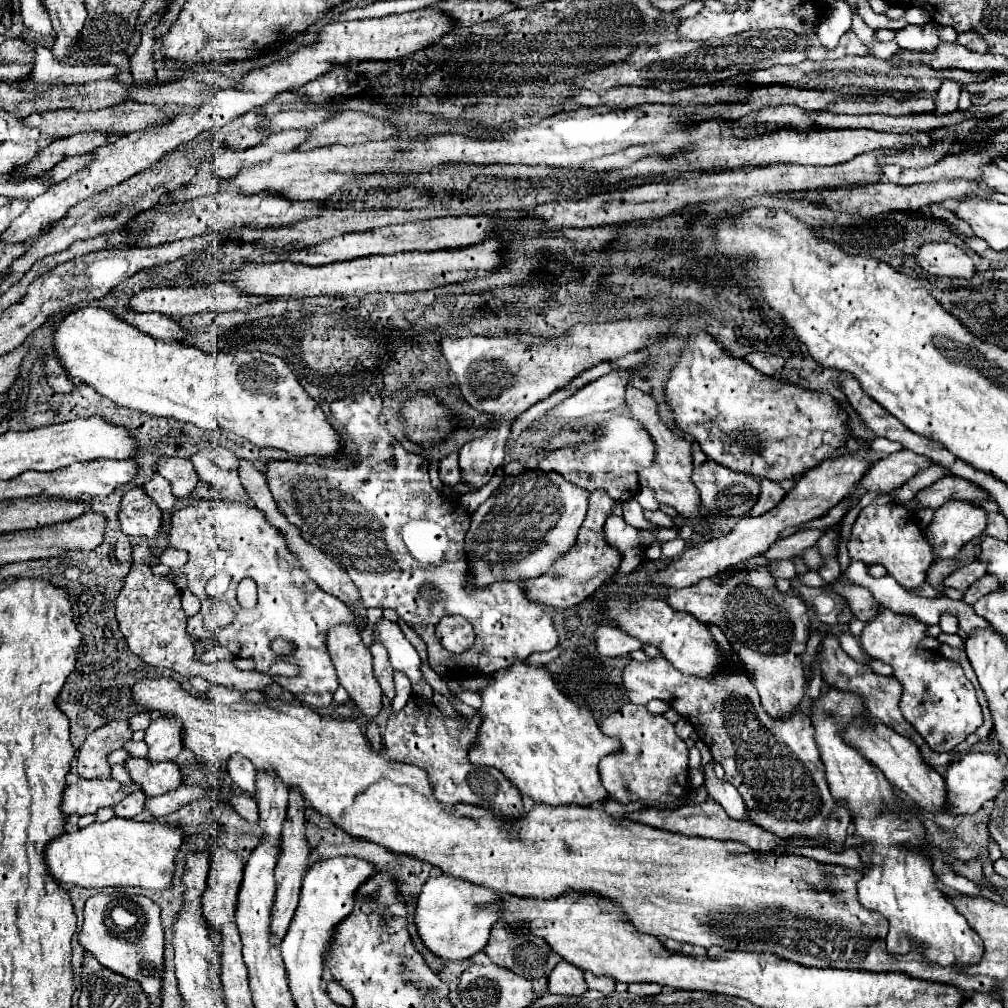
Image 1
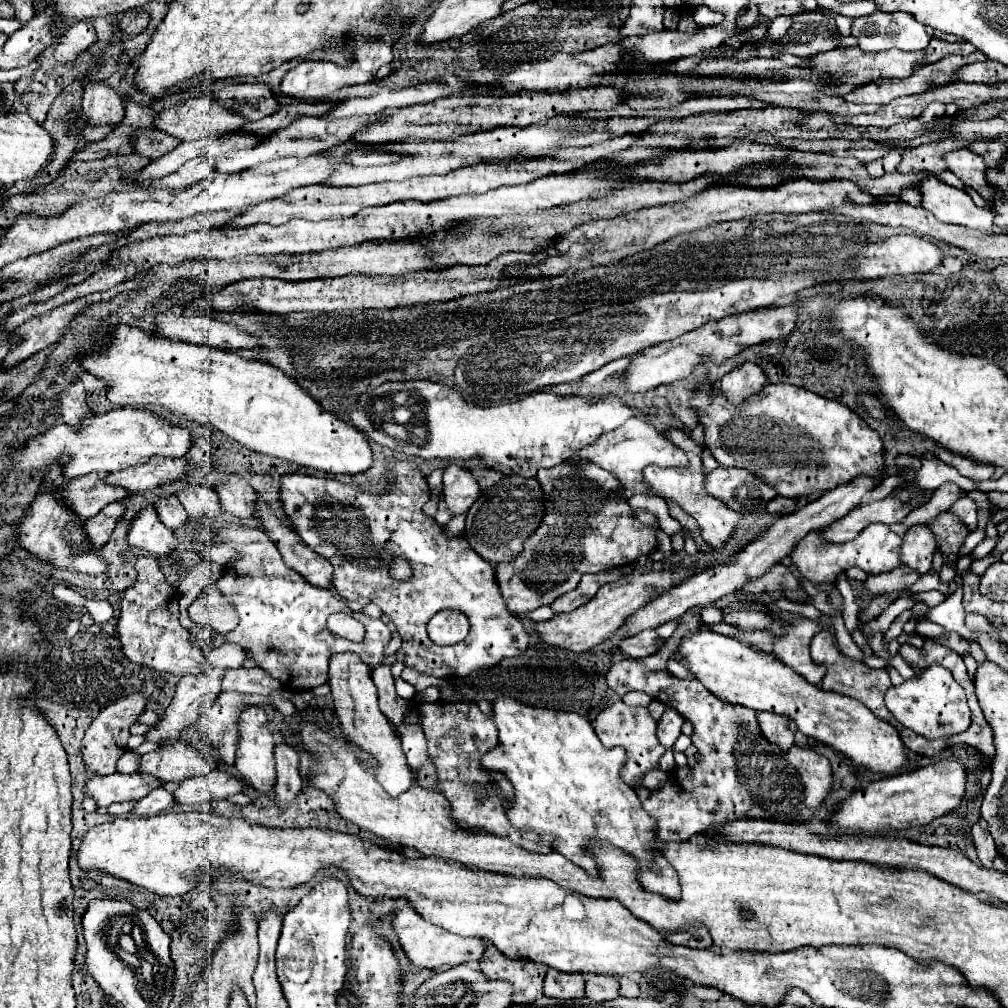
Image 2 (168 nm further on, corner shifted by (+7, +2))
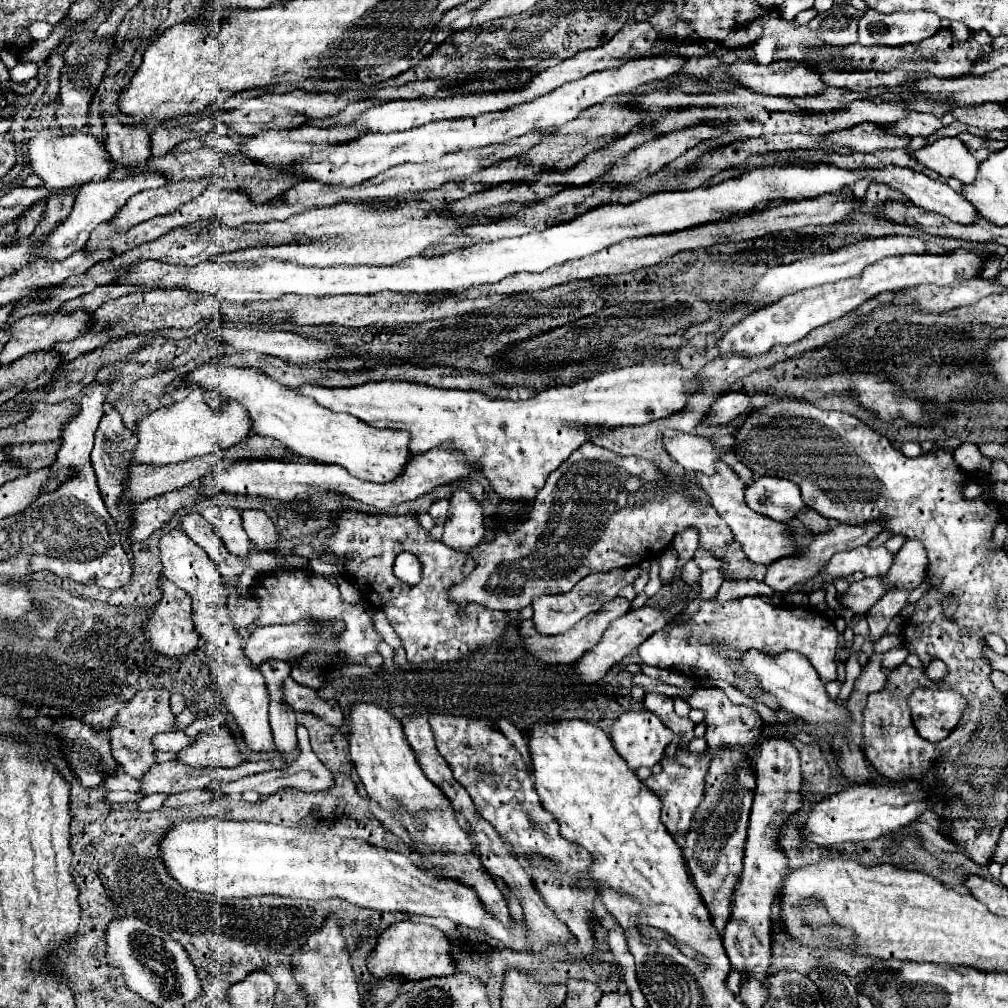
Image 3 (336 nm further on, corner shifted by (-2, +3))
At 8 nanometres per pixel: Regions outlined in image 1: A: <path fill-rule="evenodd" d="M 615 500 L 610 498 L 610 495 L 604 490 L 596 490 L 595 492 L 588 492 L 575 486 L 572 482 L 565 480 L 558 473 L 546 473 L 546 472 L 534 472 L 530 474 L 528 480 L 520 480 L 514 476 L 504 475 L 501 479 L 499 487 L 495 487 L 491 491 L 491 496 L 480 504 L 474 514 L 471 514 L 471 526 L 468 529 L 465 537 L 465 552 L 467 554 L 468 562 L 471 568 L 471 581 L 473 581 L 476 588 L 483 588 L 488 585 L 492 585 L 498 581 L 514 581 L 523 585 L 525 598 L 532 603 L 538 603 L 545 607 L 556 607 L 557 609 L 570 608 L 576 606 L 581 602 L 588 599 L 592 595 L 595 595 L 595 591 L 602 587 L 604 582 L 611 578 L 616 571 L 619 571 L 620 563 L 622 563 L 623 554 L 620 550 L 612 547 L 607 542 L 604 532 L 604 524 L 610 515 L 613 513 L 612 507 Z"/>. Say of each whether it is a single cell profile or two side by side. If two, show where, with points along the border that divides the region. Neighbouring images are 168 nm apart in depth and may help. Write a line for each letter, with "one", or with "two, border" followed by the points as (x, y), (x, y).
A: two, border (590, 492), (586, 513), (573, 544), (549, 569), (522, 584)

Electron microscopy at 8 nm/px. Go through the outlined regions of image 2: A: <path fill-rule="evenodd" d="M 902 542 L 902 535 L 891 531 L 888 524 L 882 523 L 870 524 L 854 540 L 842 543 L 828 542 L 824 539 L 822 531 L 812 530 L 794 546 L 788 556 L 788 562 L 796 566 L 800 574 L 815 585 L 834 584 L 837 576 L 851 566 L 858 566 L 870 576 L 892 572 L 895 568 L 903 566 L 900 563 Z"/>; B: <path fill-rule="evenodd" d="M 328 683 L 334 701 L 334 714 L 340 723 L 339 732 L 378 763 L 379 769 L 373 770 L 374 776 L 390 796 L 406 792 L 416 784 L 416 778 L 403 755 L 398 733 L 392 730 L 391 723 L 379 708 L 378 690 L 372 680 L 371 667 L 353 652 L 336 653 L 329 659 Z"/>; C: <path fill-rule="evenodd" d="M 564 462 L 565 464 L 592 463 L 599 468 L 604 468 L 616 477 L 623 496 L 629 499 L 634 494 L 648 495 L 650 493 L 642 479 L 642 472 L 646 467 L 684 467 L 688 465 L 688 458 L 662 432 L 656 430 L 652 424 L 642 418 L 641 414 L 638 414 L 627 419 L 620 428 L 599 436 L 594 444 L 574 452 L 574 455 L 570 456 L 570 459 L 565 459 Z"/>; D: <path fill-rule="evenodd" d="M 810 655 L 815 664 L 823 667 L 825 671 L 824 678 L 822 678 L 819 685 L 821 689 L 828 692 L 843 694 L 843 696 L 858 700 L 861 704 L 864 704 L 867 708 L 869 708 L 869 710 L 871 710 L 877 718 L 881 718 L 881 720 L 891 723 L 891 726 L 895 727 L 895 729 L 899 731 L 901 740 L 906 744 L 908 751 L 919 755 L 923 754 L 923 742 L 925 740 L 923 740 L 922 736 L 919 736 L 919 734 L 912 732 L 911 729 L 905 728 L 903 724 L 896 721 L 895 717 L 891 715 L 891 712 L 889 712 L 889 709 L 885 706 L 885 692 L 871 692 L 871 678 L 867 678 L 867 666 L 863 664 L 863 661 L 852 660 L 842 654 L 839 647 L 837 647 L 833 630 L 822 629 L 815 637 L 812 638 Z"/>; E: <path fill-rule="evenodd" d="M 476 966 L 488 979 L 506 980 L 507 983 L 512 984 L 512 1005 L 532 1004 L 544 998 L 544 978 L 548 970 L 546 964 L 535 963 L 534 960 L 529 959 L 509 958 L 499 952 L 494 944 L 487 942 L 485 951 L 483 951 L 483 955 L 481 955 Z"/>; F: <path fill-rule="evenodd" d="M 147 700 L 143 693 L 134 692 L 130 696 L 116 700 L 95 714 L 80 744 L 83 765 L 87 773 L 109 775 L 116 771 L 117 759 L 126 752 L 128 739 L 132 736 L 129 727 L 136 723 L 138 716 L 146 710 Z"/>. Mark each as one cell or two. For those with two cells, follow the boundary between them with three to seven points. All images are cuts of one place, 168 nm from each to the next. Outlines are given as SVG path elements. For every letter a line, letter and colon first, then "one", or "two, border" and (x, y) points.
A: one
B: one
C: one
D: one
E: one
F: one

